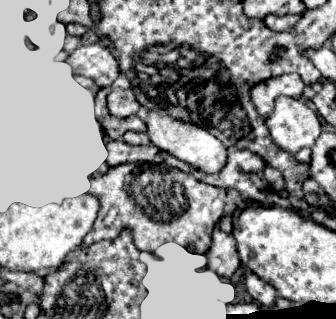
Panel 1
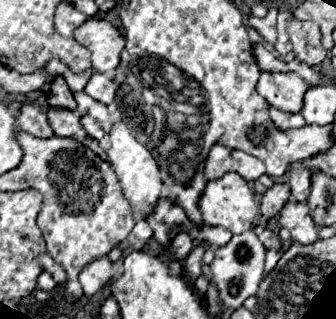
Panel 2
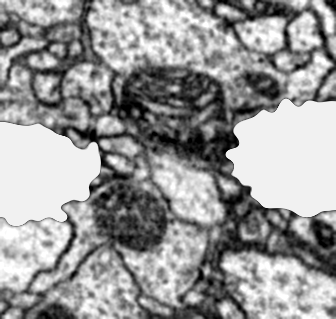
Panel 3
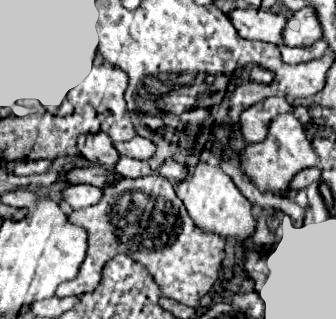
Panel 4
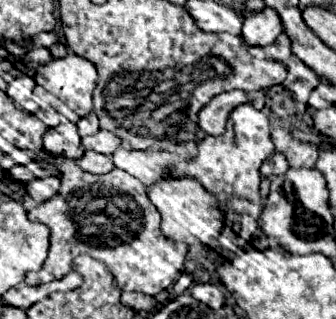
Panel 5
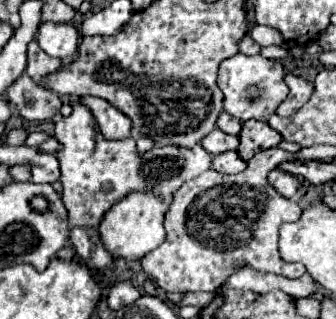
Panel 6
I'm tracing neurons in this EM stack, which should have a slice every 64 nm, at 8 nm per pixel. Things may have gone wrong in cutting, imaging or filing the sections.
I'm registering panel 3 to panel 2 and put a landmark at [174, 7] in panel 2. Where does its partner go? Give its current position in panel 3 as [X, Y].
[134, 19]

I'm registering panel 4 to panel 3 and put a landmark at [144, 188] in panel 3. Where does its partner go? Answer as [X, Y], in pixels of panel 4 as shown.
[160, 191]

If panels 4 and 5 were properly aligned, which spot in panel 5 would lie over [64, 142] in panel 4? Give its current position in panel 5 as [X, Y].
[28, 136]

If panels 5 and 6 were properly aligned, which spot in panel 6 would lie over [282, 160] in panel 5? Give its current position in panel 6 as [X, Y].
[40, 169]

